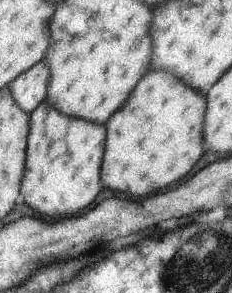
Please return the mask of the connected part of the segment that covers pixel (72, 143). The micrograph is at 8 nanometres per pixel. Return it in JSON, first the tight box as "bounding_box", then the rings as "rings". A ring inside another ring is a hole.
{"bounding_box":[25,99,105,219],"rings":[[[47,99],[31,112],[30,145],[27,150],[25,203],[37,213],[57,219],[87,209],[101,187],[101,163],[105,151],[105,125],[62,114]]]}

